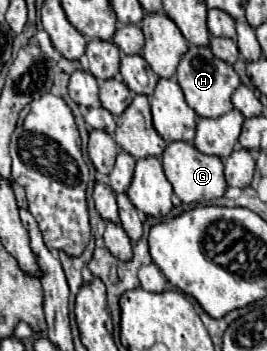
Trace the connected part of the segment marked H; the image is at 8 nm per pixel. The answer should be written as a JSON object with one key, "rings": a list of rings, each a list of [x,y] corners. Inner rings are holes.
{"rings":[[[190,46],[188,52],[182,56],[178,72],[176,72],[176,82],[180,84],[188,106],[198,114],[206,118],[218,118],[226,112],[230,112],[232,106],[232,94],[240,86],[240,78],[234,72],[232,66],[226,62],[220,62],[214,58],[212,50],[208,46]]]}

